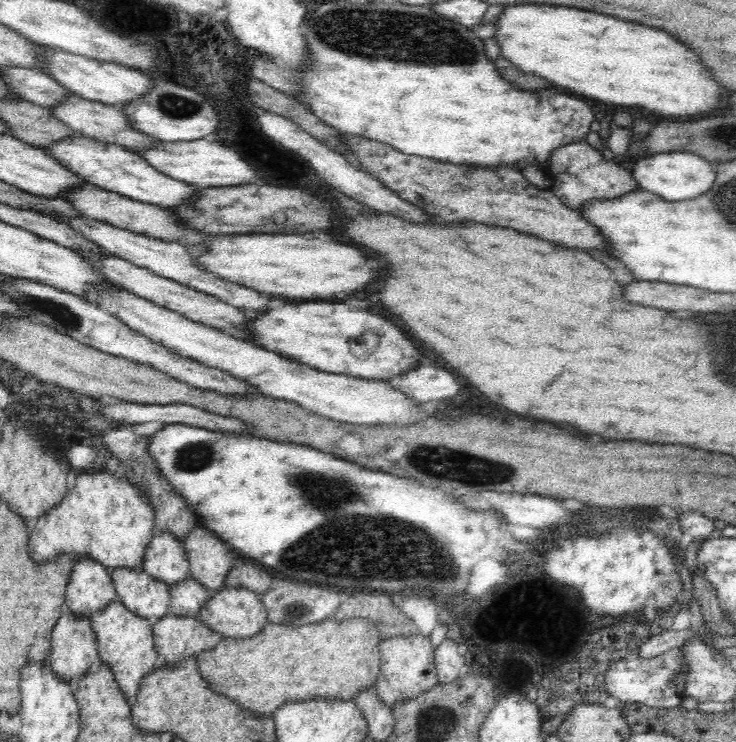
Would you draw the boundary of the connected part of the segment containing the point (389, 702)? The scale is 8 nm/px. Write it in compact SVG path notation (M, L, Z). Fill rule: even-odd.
M416 634L384 639L379 644L379 653L381 668L374 687L384 705L392 708L396 701L415 699L437 685L433 650L428 638Z

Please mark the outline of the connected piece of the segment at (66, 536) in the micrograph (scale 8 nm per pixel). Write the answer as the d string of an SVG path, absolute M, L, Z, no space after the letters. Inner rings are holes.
M90 472L90 474L82 474L82 476L78 476L75 481L76 488L74 488L74 492L72 492L72 494L66 494L59 505L46 511L46 514L37 520L38 524L34 523L33 526L36 526L36 528L32 530L30 542L28 542L28 550L32 550L32 558L36 558L36 562L40 562L40 558L52 558L52 554L68 554L68 557L72 558L74 561L82 557L92 558L94 561L100 562L100 565L104 566L104 569L110 572L116 569L142 570L146 547L156 533L154 524L155 512L152 511L152 506L148 503L148 498L140 494L140 489L132 485L131 482L126 481L126 478L116 480L116 478L112 478L112 474L108 474L108 472Z

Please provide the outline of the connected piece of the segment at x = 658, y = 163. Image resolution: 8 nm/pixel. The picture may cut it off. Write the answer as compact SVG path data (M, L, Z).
M656 154L638 160L632 165L630 173L640 190L658 194L668 202L678 202L694 198L711 188L716 176L714 170L715 167L696 154Z

